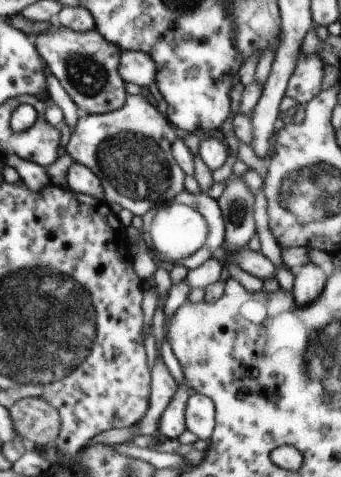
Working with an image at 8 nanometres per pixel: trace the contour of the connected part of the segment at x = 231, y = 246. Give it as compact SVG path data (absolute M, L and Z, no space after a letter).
M232 173L222 195L217 199L226 224L226 238L223 244L228 248L230 256L246 248L250 239L256 234L255 200L254 192L248 190L248 182L244 182L242 176Z

